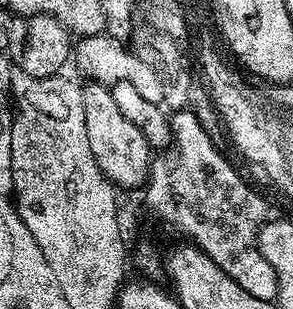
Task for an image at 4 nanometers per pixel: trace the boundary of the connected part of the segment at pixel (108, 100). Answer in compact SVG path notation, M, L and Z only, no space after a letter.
M89 83L82 88L81 94L87 139L91 139L91 155L95 155L95 163L99 163L107 180L118 190L140 190L148 182L151 168L151 146L143 131L119 111L110 86Z

